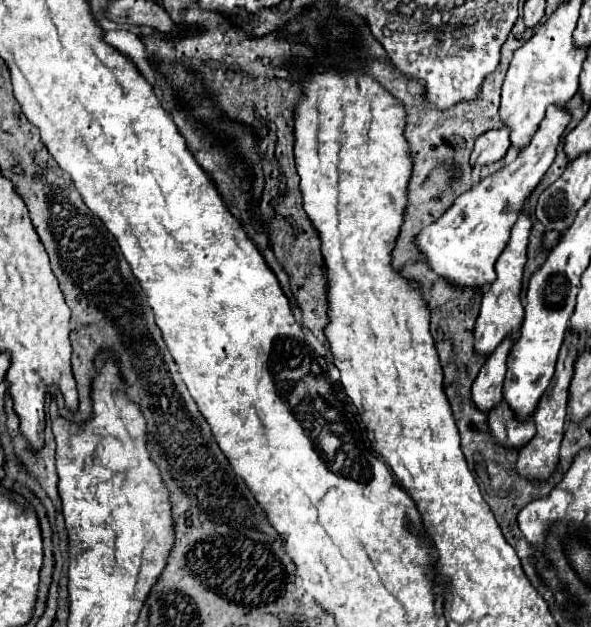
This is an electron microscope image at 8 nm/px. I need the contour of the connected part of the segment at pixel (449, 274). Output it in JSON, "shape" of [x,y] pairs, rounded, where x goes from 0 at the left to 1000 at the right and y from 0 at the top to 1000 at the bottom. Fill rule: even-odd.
{"shape":[[[929,169],[919,198],[898,220],[898,230],[878,242],[871,258],[814,287],[807,300],[780,309],[743,351],[709,370],[702,389],[719,405],[726,427],[739,440],[746,440],[773,463],[797,459],[804,466],[817,463],[817,456],[838,447],[838,418],[861,389],[865,364],[875,354],[888,319],[915,290],[926,268],[936,262],[939,239],[959,195],[963,182],[953,172]]]}

